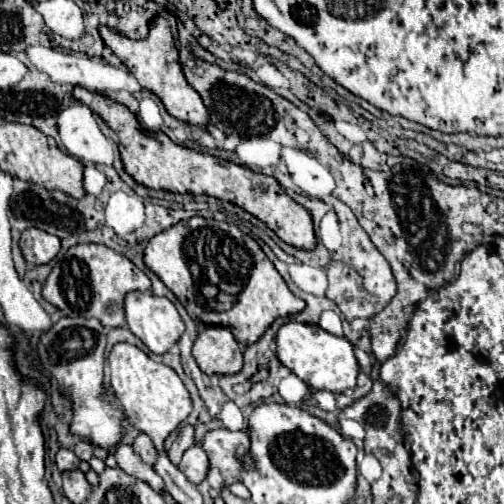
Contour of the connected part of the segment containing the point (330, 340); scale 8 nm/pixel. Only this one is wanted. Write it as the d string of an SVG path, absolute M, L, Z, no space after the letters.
M288 322L278 330L276 344L280 362L288 366L298 378L302 378L310 388L338 394L356 386L356 376L360 372L360 366L354 356L354 346L346 338L334 336L316 324Z

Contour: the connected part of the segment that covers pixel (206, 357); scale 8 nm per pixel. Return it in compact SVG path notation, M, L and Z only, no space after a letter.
M206 326L198 332L194 342L194 358L202 372L210 374L236 374L242 370L242 350L232 336L230 328Z

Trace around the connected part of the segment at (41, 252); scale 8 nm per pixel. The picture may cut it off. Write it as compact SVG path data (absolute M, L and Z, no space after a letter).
M28 228L22 232L20 250L28 264L48 264L60 252L60 238L40 228Z

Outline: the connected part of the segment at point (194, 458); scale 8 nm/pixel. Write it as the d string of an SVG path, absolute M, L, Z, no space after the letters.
M192 446L184 452L178 468L186 474L186 478L192 482L192 484L200 484L206 474L208 474L208 456L204 452L202 446Z

